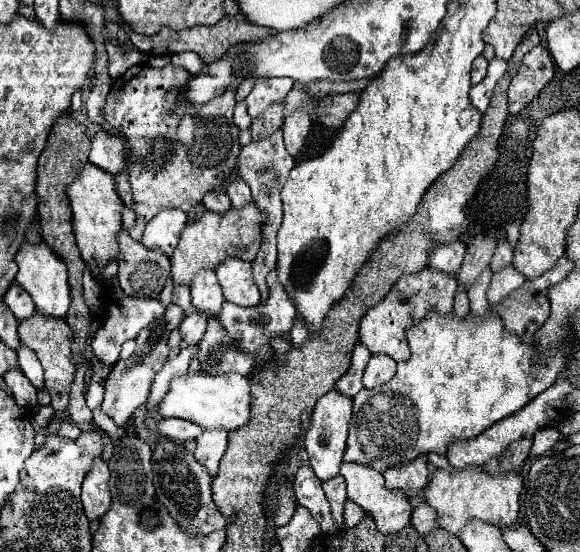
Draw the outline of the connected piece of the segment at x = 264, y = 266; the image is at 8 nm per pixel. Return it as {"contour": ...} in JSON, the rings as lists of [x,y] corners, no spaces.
{"contour":[[[277,130],[273,136],[269,138],[263,138],[259,142],[251,142],[247,144],[241,154],[239,154],[239,160],[237,160],[237,172],[239,176],[251,186],[251,192],[253,192],[253,200],[255,204],[267,214],[265,222],[263,222],[263,240],[261,240],[261,248],[255,256],[255,260],[251,262],[253,264],[253,276],[255,276],[255,282],[259,282],[259,290],[261,290],[261,302],[267,300],[267,284],[265,284],[265,276],[275,268],[275,260],[277,260],[277,232],[279,226],[281,226],[281,220],[283,220],[283,208],[281,208],[281,188],[291,172],[291,168],[295,166],[295,160],[287,154],[285,146],[283,146],[283,130]]]}

